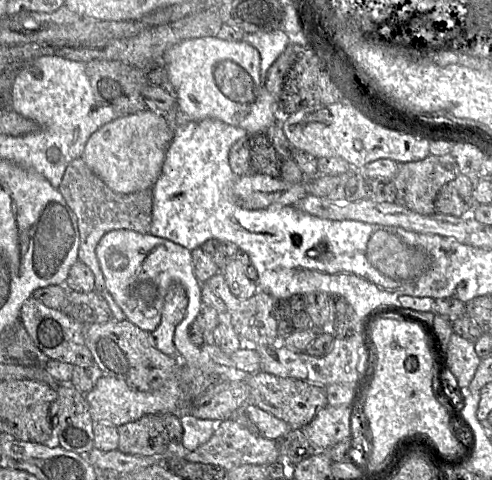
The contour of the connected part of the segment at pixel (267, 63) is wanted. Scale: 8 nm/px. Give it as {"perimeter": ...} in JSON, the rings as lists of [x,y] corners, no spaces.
{"perimeter":[[[282,30],[244,33],[243,40],[256,48],[260,54],[260,76],[265,84],[265,75],[271,65],[290,45],[289,36]]]}

